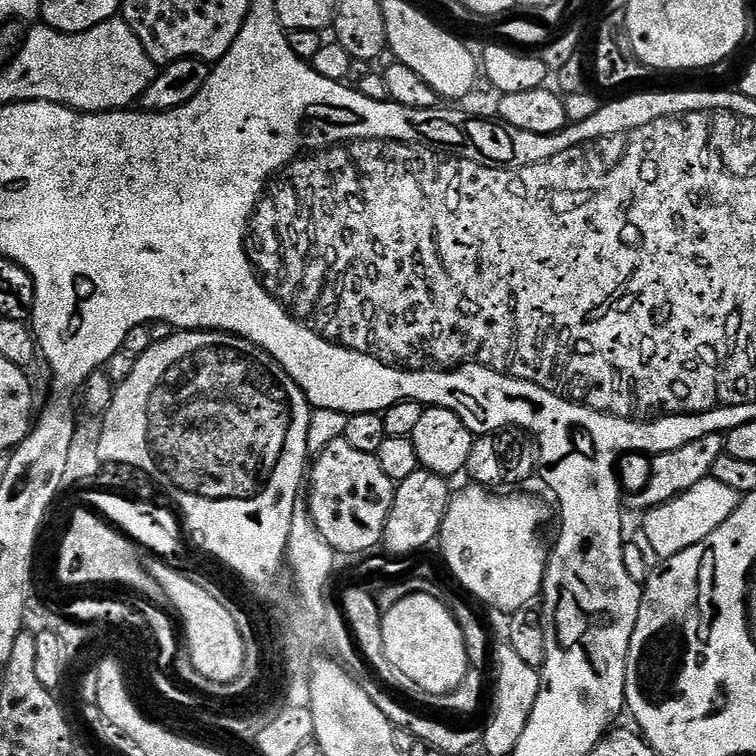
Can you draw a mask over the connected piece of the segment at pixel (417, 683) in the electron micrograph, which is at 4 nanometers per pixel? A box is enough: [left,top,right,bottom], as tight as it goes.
[382,590,468,694]

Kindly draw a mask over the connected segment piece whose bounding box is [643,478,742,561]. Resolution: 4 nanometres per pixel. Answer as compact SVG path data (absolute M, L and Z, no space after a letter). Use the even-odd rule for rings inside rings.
M711 478L698 482L698 486L690 486L690 490L686 490L682 495L643 513L643 543L650 549L651 555L660 556L661 561L670 559L674 554L682 554L682 550L714 534L714 530L718 530L718 526L722 526L722 522L726 522L726 518L734 514L741 499L741 493L730 490L730 486L725 486L723 482Z

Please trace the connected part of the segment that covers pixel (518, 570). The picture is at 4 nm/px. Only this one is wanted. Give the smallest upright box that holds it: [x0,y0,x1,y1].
[438,486,549,614]

